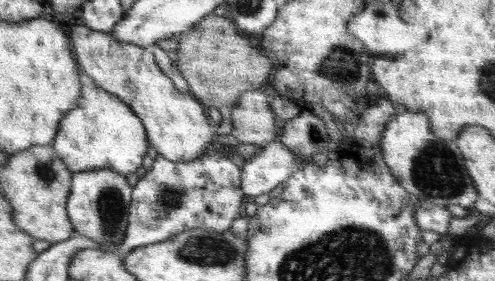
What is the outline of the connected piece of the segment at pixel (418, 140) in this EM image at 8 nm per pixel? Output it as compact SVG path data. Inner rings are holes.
M407 110L393 116L381 138L379 145L385 164L393 172L393 177L412 196L440 207L451 204L466 209L473 207L479 196L456 140L437 139L426 114L420 110Z

